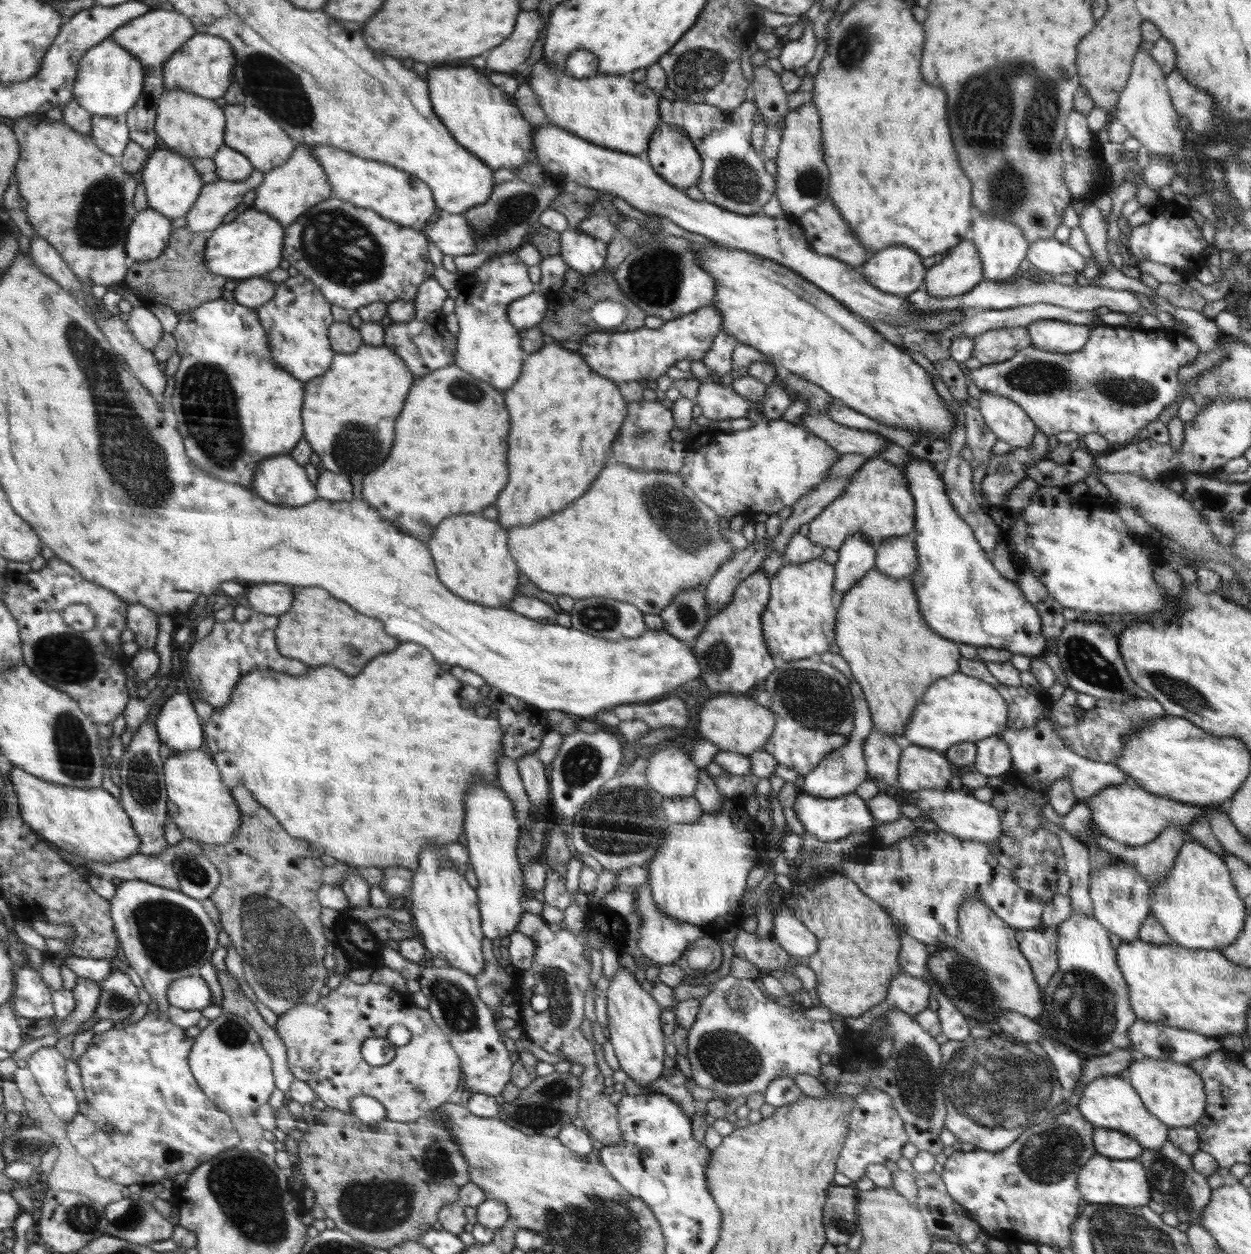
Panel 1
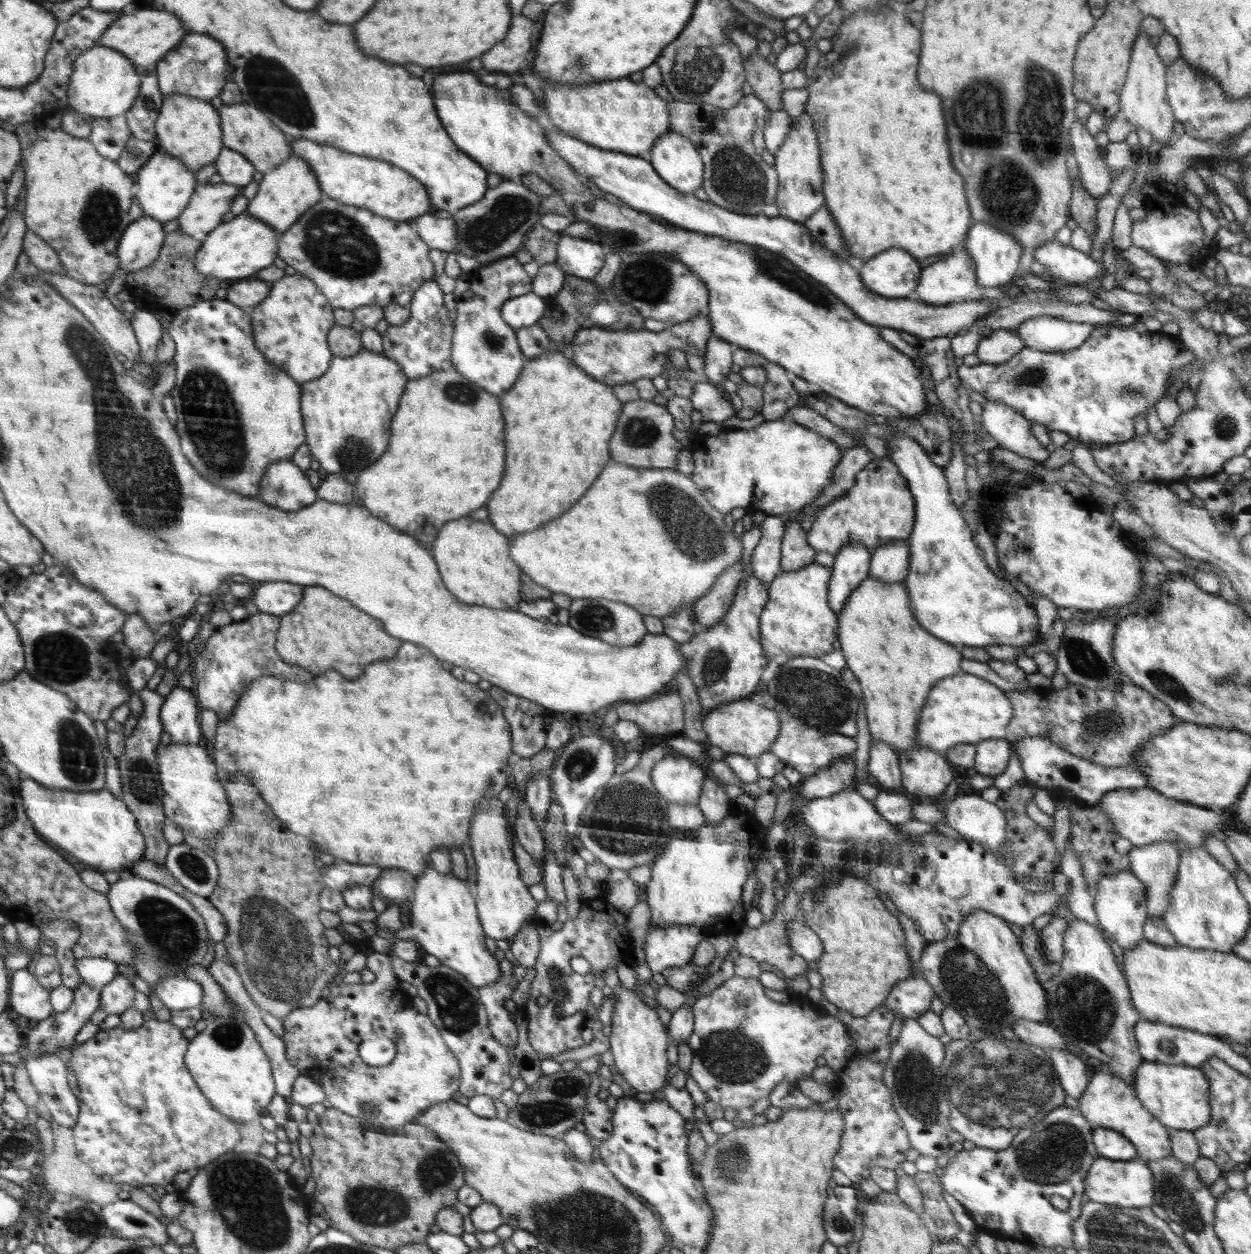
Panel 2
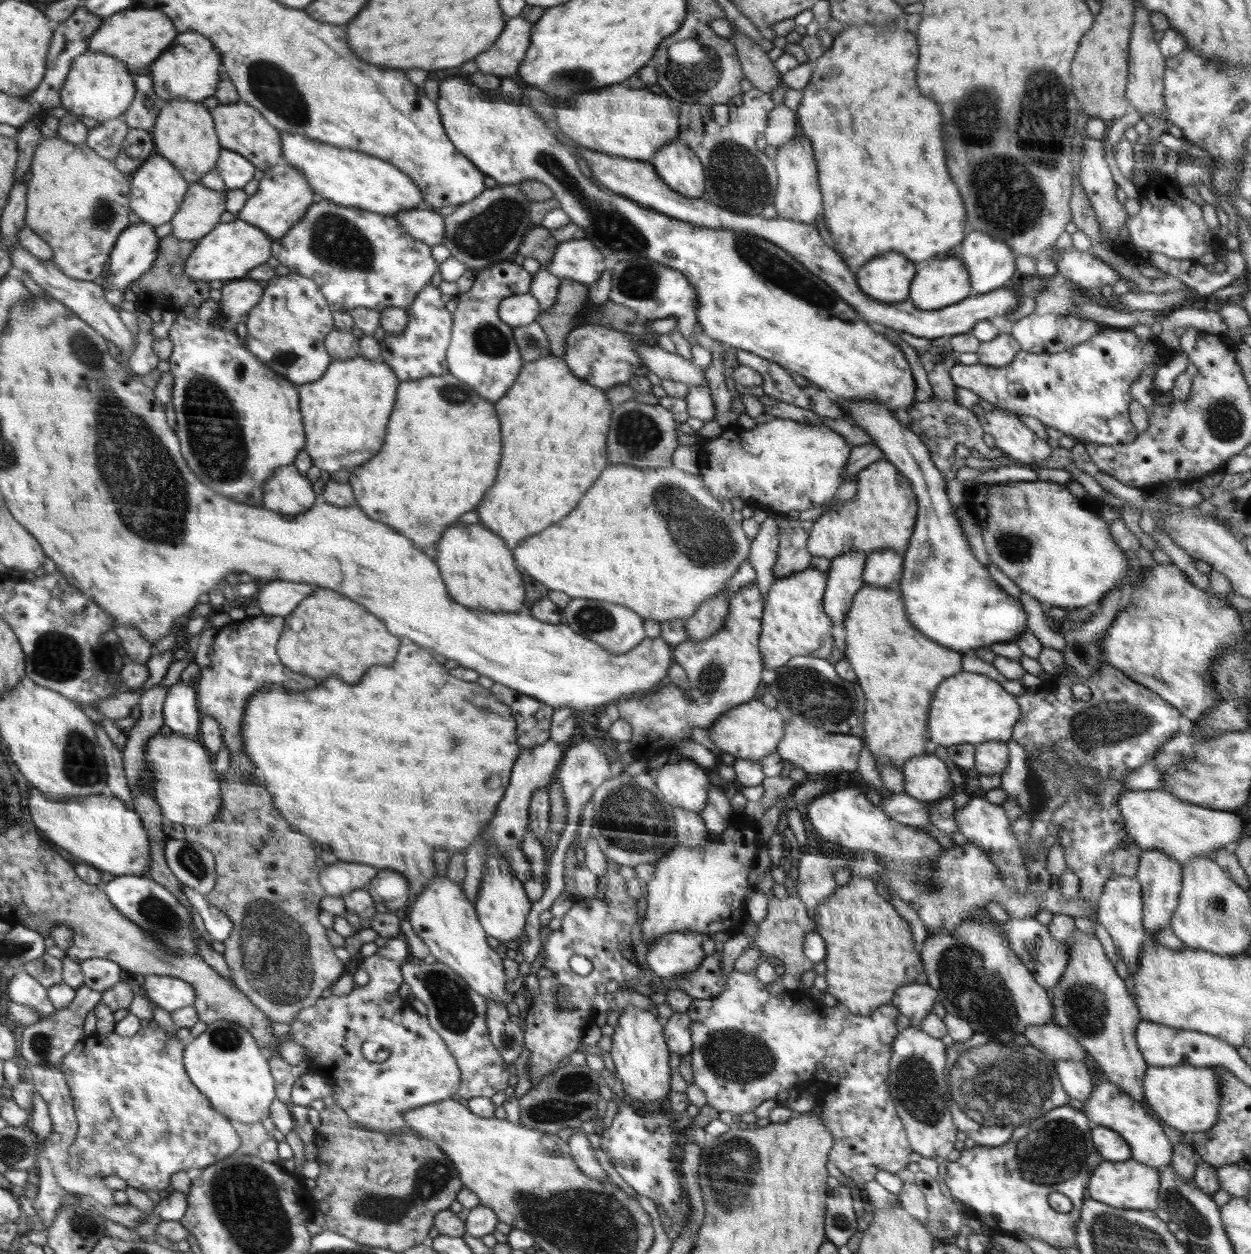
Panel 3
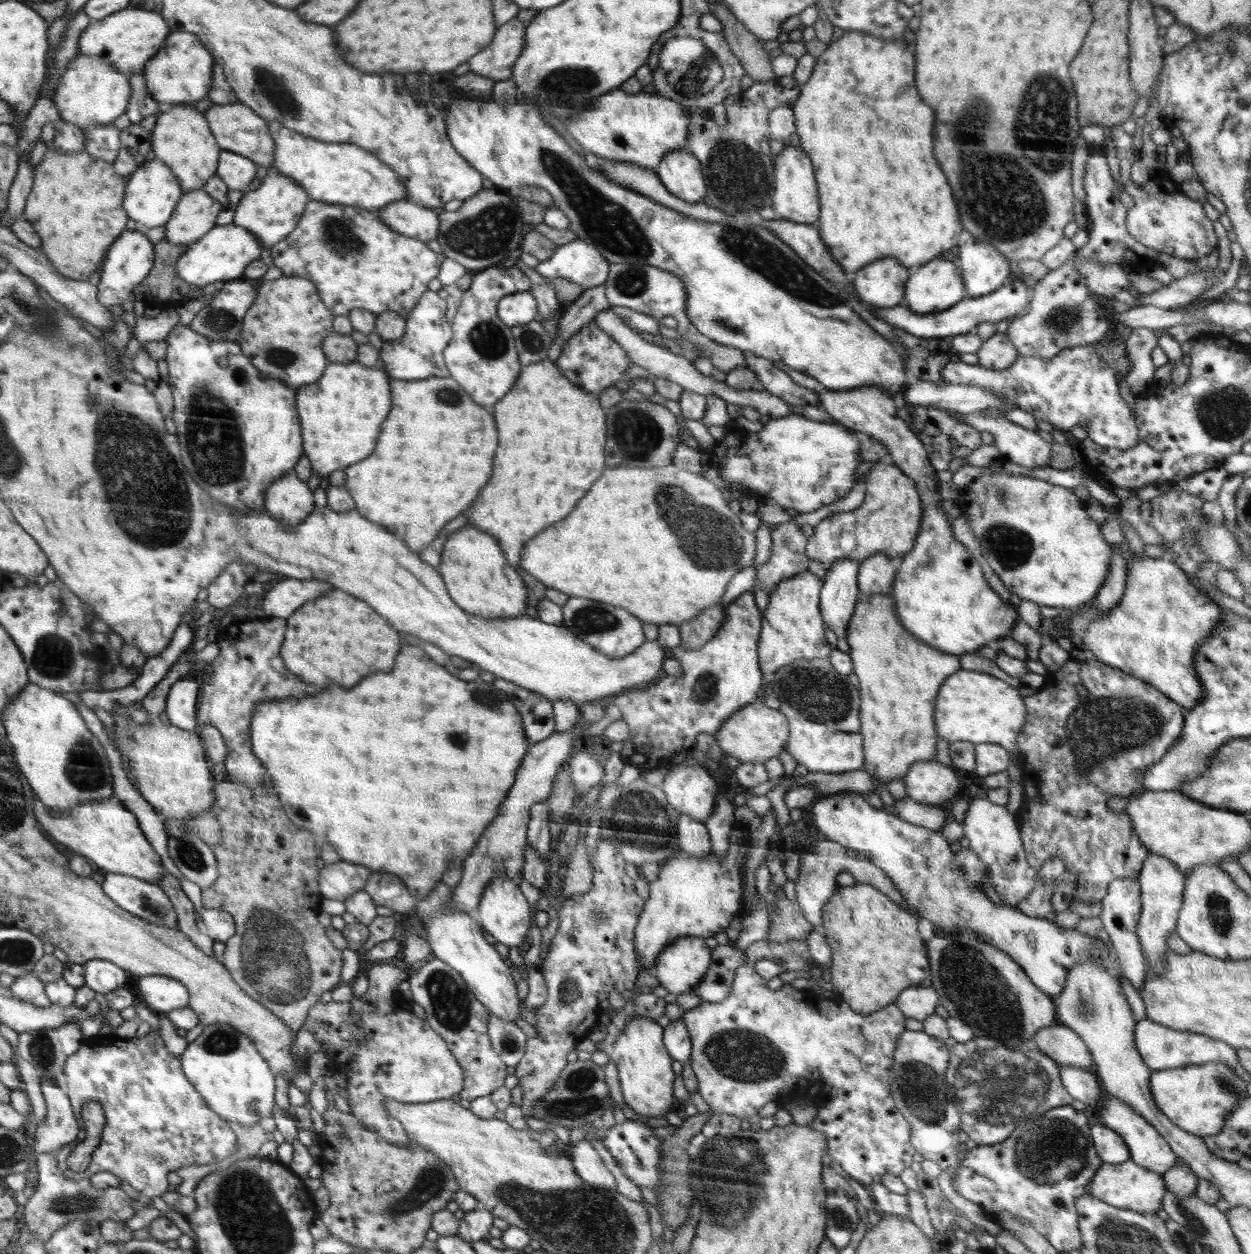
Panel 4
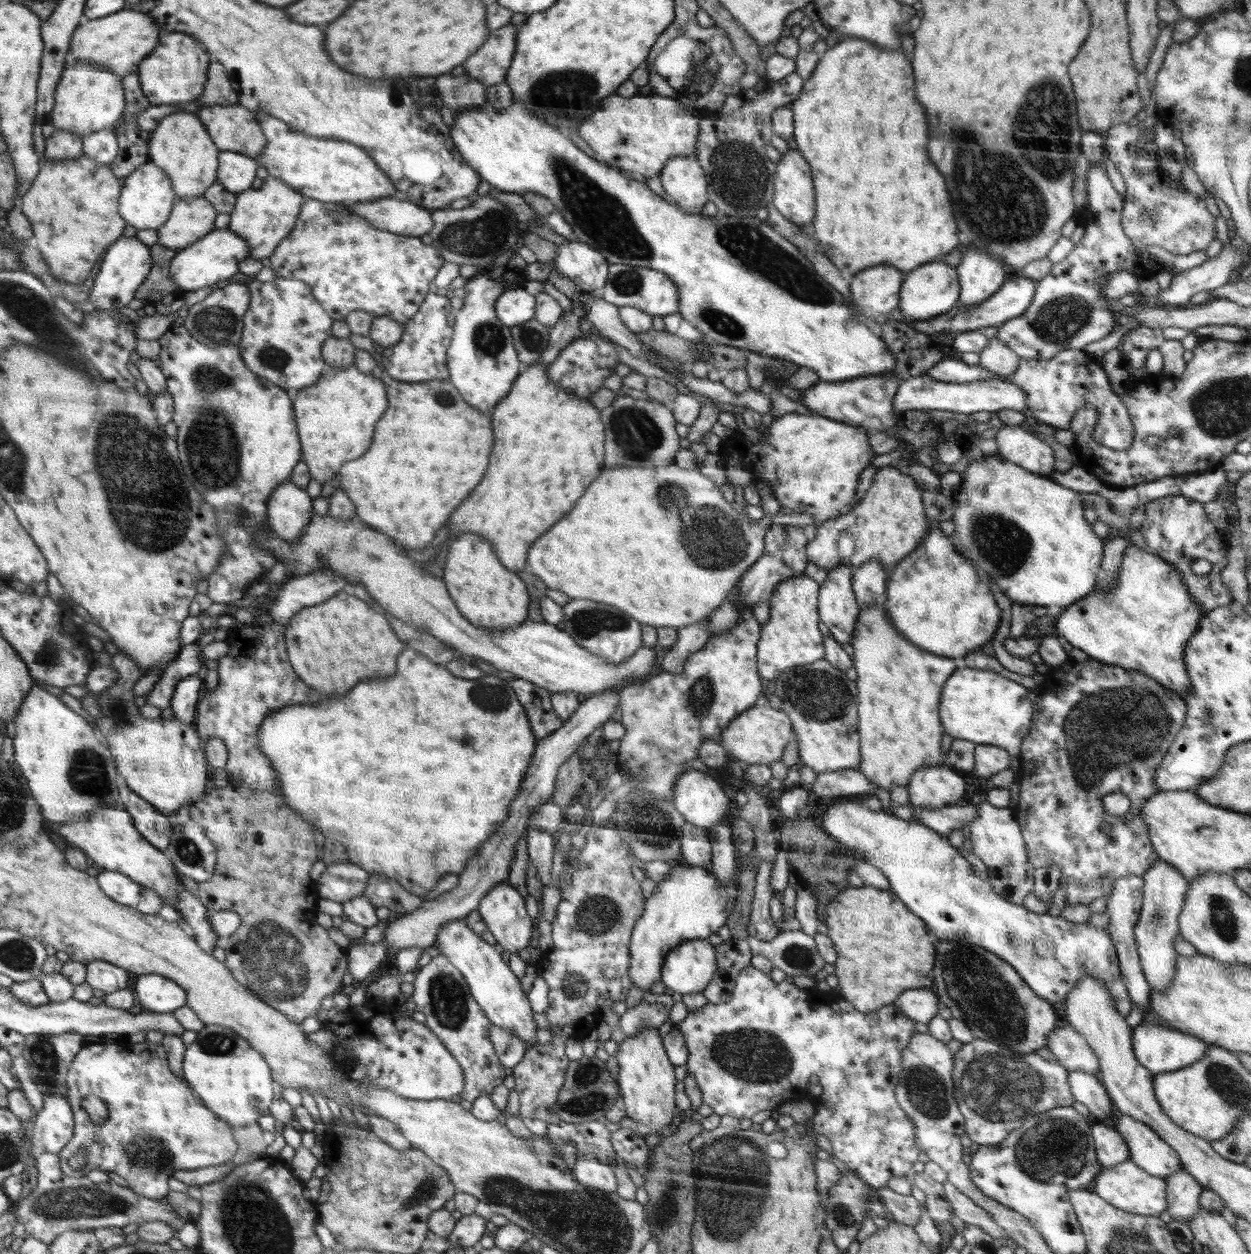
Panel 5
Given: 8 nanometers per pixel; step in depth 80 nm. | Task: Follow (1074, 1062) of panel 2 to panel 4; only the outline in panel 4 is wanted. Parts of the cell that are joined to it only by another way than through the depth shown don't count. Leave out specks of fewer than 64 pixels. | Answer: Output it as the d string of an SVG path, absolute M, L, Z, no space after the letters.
M1062 1066L1061 1081L1073 1099L1094 1109L1098 1107L1103 1088L1096 1081L1095 1071L1080 1066Z

